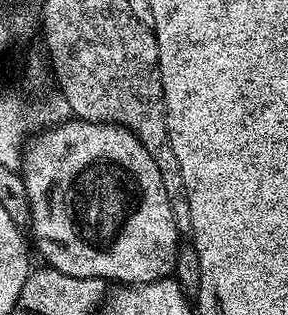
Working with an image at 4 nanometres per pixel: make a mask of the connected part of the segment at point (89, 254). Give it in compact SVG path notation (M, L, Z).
M69 120L46 130L43 134L35 133L25 143L24 153L20 163L22 183L26 189L28 208L30 209L30 225L28 227L32 246L42 253L41 261L51 266L53 270L64 272L68 276L77 278L105 278L114 284L129 284L139 286L145 282L155 282L161 278L169 278L174 273L174 261L178 255L180 245L180 231L176 220L172 216L172 204L168 200L168 192L164 192L164 180L160 180L160 168L156 168L156 160L140 144L140 140L131 130L123 126L115 126L112 122L84 122L81 120Z

